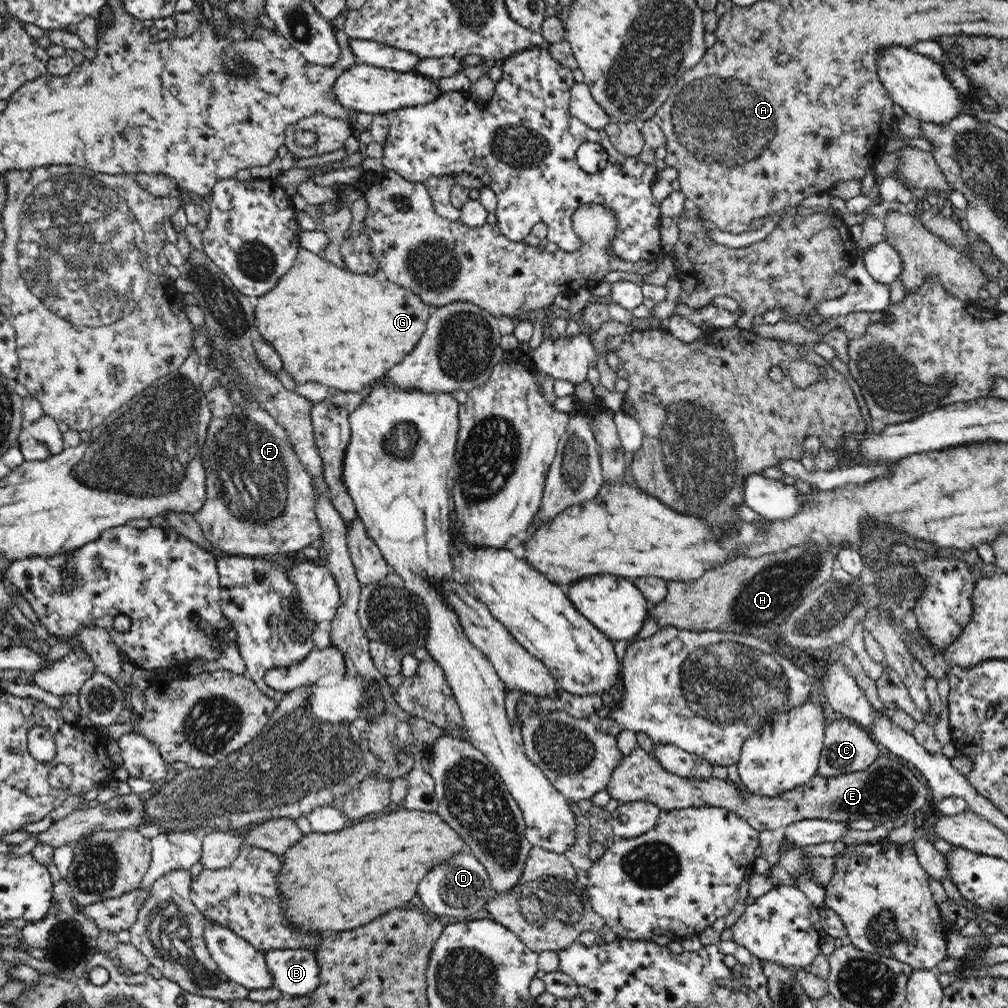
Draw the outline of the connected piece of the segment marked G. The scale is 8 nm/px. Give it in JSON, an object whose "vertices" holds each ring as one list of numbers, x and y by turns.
{"vertices":[[300,247,294,264,288,269,288,272,280,278,278,284,276,284,267,295,261,296,260,300,258,300,256,326,258,326,260,336,262,336,264,340,268,340,268,342,276,348,276,352,280,352,282,362,284,362,284,368,286,368,286,372,288,372,294,380,319,382,327,387,332,386,332,388,337,388,338,391,360,392,366,384,370,384,372,380,384,376,384,372,390,370,392,365,398,364,405,356,408,356,413,351,413,348,416,348,418,341,426,332,429,313,431,313,431,309,428,308,428,305,426,305,418,295,412,293,410,289,404,289,380,274,358,274,348,269,344,270,324,259,322,254,316,254]]}

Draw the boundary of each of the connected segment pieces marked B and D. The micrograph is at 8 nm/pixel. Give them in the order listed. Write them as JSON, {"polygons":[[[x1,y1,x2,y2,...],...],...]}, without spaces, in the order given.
{"polygons":[[[306,949,265,951,265,961,274,977,273,986,285,996,300,997,314,992,320,984,315,953]],[[464,852,457,854,455,857,452,857,452,860,432,868,424,880,418,884,418,898,422,903,422,906,429,910,431,914,442,920,443,916,448,916,450,918,468,918,482,916,483,911,486,906,486,902,490,900,490,896,494,893,495,890,492,888,491,879,487,873,485,866,476,859,475,855,472,852]]]}

